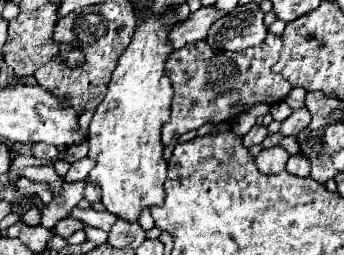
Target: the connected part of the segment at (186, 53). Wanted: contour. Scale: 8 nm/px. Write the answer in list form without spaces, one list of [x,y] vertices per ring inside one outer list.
[[[267,33],[261,45],[239,53],[211,51],[207,41],[197,41],[173,51],[165,67],[175,89],[175,97],[171,105],[171,121],[163,127],[163,145],[169,145],[183,133],[199,129],[203,123],[231,121],[257,103],[271,105],[283,101],[291,91],[291,83],[285,77],[279,77],[279,73],[271,71],[279,59],[279,51],[281,37],[273,33]]]

